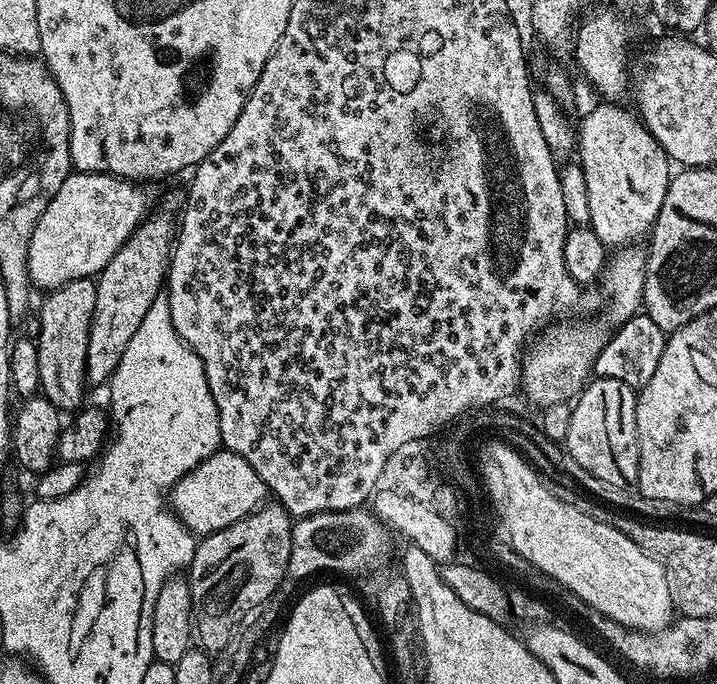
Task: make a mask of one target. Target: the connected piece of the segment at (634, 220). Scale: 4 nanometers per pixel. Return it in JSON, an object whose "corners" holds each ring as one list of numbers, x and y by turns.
{"corners":[[600,102,593,112,588,112,578,124,578,163,586,178,586,190,590,190,590,227,609,249,631,245,639,236,647,237,652,223,662,210,670,179,670,161,662,146,648,133,643,120,635,111,627,112,616,102]]}

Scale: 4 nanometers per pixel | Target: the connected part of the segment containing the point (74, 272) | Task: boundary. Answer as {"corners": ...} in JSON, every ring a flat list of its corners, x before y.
{"corners":[[73,171,62,182,58,194,50,198,46,210,42,210,42,218,34,226,34,234,30,234,28,247,28,276,37,289,51,290,61,288,71,280,87,280,99,276,100,271,118,254,118,250,136,233,136,227,150,211,148,196,139,183,124,180,121,176,109,176,107,172]]}

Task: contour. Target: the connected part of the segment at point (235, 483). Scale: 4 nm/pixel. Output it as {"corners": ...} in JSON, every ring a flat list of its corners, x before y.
{"corners":[[227,450,215,452,194,470,190,470,170,489,170,507,197,538,226,530,242,518,256,511,269,499,268,487,258,478,254,466,238,454]]}

